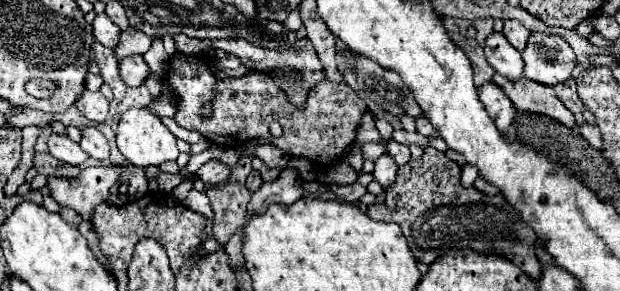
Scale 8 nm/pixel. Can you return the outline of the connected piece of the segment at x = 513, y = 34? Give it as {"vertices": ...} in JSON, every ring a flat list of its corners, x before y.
{"vertices":[[506,19,502,33,504,33,504,37,506,37,518,51,524,49,526,39,528,39,528,35,530,35,530,31,528,31,518,19]]}

